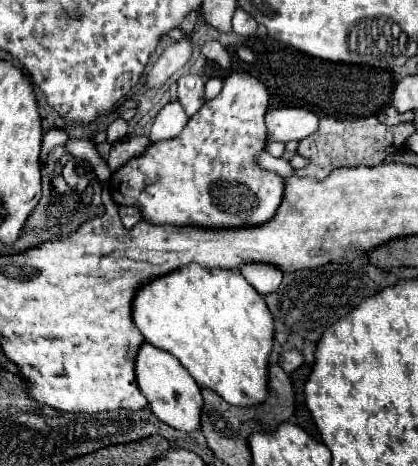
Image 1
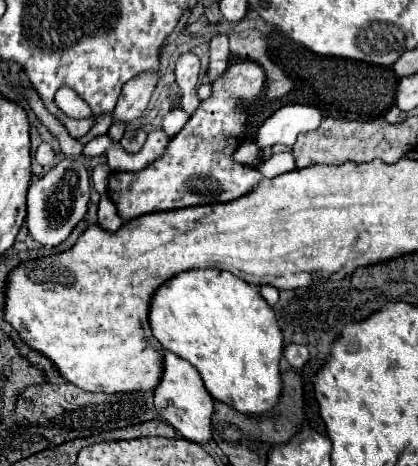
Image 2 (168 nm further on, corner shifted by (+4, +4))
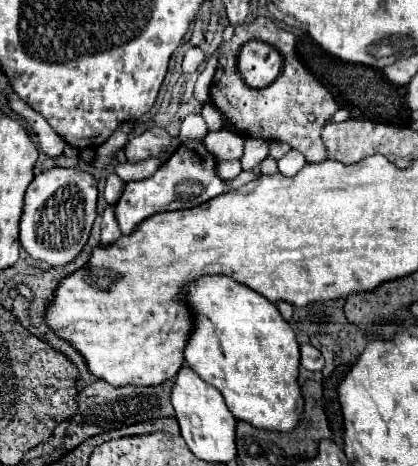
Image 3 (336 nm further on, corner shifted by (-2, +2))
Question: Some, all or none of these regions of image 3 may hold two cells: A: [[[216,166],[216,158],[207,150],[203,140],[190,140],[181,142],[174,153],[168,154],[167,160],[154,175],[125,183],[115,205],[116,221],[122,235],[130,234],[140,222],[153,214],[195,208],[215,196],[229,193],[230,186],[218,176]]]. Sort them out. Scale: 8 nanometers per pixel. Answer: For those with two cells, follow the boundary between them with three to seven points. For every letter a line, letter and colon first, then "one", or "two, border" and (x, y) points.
A: one

